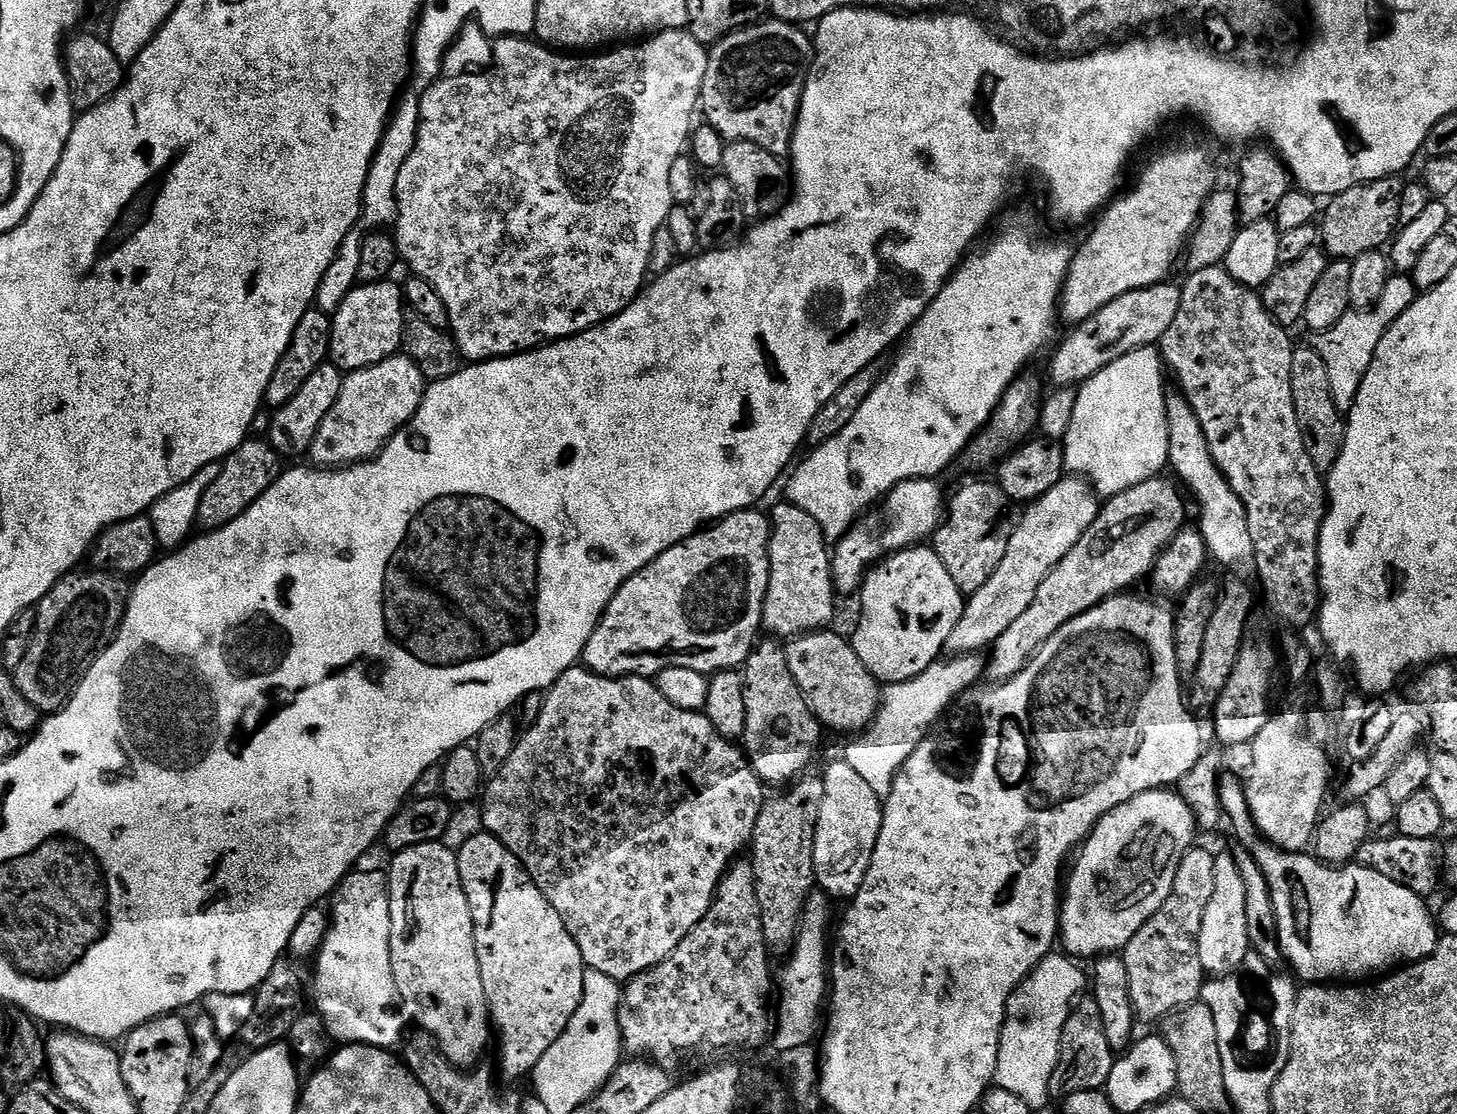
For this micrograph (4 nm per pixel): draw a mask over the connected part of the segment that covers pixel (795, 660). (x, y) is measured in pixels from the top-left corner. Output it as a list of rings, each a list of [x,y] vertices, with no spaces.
[[[833,630],[806,632],[787,641],[784,653],[798,682],[798,690],[806,698],[806,706],[825,729],[859,734],[872,725],[882,703],[882,688],[876,677],[866,670],[862,658],[852,649],[851,643]]]

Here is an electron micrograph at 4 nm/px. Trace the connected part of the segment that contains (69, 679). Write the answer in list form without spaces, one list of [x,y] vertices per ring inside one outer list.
[[[107,570],[91,571],[65,576],[43,596],[36,612],[32,645],[26,650],[26,658],[22,658],[22,666],[14,669],[18,690],[42,714],[58,712],[72,699],[72,693],[90,666],[112,645],[124,621],[130,599],[129,585]]]

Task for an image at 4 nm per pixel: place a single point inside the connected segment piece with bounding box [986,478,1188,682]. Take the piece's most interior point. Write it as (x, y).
(1133, 529)

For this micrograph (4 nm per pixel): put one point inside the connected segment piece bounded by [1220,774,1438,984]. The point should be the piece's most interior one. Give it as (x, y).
(1335, 923)

